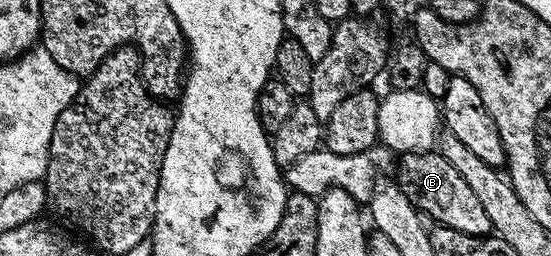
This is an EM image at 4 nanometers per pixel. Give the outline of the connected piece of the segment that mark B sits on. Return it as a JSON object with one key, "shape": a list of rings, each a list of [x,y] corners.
{"shape":[[[428,151],[402,154],[401,161],[403,166],[399,169],[397,184],[406,197],[415,204],[420,214],[428,218],[431,216],[432,222],[448,225],[450,229],[474,237],[485,237],[492,232],[489,215],[485,215],[485,207],[481,207],[477,195],[473,195],[469,183],[461,179],[459,172],[449,164],[449,159],[442,157],[438,151]]]}

